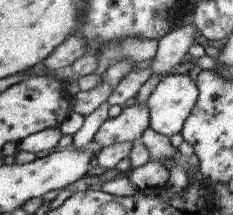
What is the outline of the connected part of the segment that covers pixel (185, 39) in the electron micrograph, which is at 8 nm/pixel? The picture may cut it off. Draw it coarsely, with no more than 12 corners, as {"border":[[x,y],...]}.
{"border":[[194,24],[157,42],[152,75],[166,76],[194,44]]}

